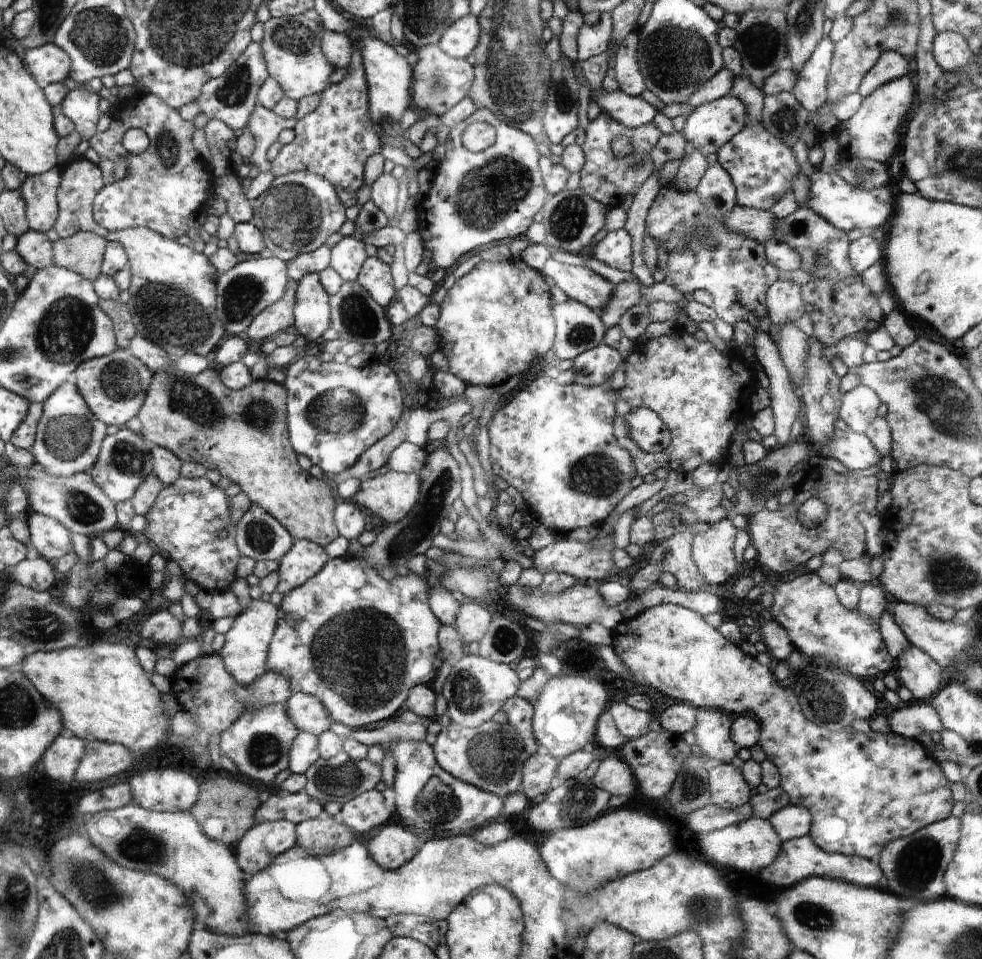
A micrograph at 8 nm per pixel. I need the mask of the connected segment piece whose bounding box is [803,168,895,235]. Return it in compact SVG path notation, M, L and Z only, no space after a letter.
M819 168L809 176L809 179L810 189L803 206L815 210L819 215L822 215L822 218L834 223L838 230L850 232L850 230L858 228L863 235L868 235L872 228L878 228L878 226L885 228L890 221L890 214L892 214L895 205L890 189L894 185L866 192L866 190L846 182L837 172L828 174Z

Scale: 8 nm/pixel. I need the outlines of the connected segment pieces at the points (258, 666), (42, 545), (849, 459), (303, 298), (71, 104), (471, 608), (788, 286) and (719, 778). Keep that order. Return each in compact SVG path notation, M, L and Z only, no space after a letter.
M262 599L252 600L248 610L244 611L236 618L234 628L227 633L227 643L221 654L225 658L228 670L234 675L234 678L248 686L256 681L258 676L264 674L266 670L266 656L269 656L268 644L273 640L274 631L277 629L278 607Z
M34 513L28 519L32 543L44 558L56 563L63 556L75 552L73 532L70 532L60 520L40 513Z
M853 430L839 431L834 440L826 446L828 457L834 458L849 469L862 469L876 465L880 460L878 451L865 434Z
M319 273L298 281L294 326L308 342L323 344L333 322L332 295L322 286Z
M85 86L70 91L60 106L59 112L74 120L76 130L81 135L81 142L75 149L79 157L91 147L92 137L98 134L98 122L103 114L100 110L100 102L102 102L102 96Z
M466 600L460 604L458 614L456 614L456 632L460 634L460 640L467 646L472 640L482 640L484 634L488 632L492 616L486 608L482 608L480 604L474 604L470 600Z
M781 276L770 285L765 301L769 306L770 322L780 327L797 321L805 312L801 286L787 276Z
M721 763L709 771L711 804L726 809L736 809L748 803L755 791L742 778L737 763Z

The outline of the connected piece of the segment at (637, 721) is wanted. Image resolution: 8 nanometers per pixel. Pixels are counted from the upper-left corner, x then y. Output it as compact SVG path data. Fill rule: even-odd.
M623 702L611 704L609 711L612 718L614 718L618 732L622 734L626 741L644 736L648 732L649 712L638 712L635 708Z

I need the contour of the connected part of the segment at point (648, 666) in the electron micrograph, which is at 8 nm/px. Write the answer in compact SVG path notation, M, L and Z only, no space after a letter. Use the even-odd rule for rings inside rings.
M663 603L645 610L645 612L638 614L638 616L630 620L622 620L621 624L611 631L611 634L614 652L618 655L618 658L622 660L622 664L626 666L626 670L632 674L634 682L638 682L638 684L642 684L642 686L648 684L648 686L652 686L652 688L664 692L666 696L670 696L670 698L674 698L674 700L680 700L680 702L686 702L686 704L690 704L696 709L709 708L722 710L722 712L725 713L729 712L732 716L737 714L753 715L760 723L759 745L766 753L767 759L773 762L779 770L781 776L780 787L788 793L792 805L806 807L806 810L809 810L810 814L813 815L813 824L809 835L822 850L848 856L859 856L871 860L884 850L886 844L890 844L890 842L894 842L894 840L898 840L909 834L916 833L917 830L924 829L925 826L932 825L933 822L946 820L946 818L950 816L950 810L952 810L952 806L954 806L954 800L952 800L952 794L950 794L950 782L948 782L946 776L942 774L942 770L940 770L940 766L936 764L936 760L934 760L916 740L908 740L908 738L904 738L902 735L892 731L886 732L886 734L878 734L878 732L872 730L866 733L855 732L854 734L848 732L848 730L834 732L832 730L826 730L825 727L821 727L817 723L810 722L809 719L805 717L804 711L800 709L800 703L798 698L794 696L794 692L790 689L783 688L781 684L775 680L772 671L773 666L759 664L756 657L746 655L742 649L740 649L739 645L730 642L730 640L726 640L726 638L718 632L717 628L707 624L704 618L702 618L702 615L698 614L697 611L672 603Z

